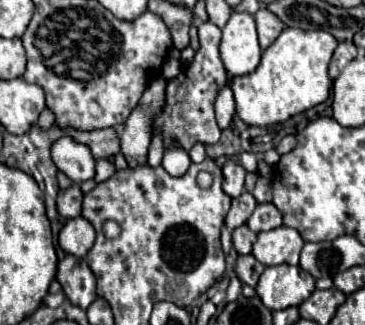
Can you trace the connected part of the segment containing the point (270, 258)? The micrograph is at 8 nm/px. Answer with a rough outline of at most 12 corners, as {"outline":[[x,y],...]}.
{"outline":[[280,226],[260,232],[252,254],[264,266],[296,266],[304,240]]}

